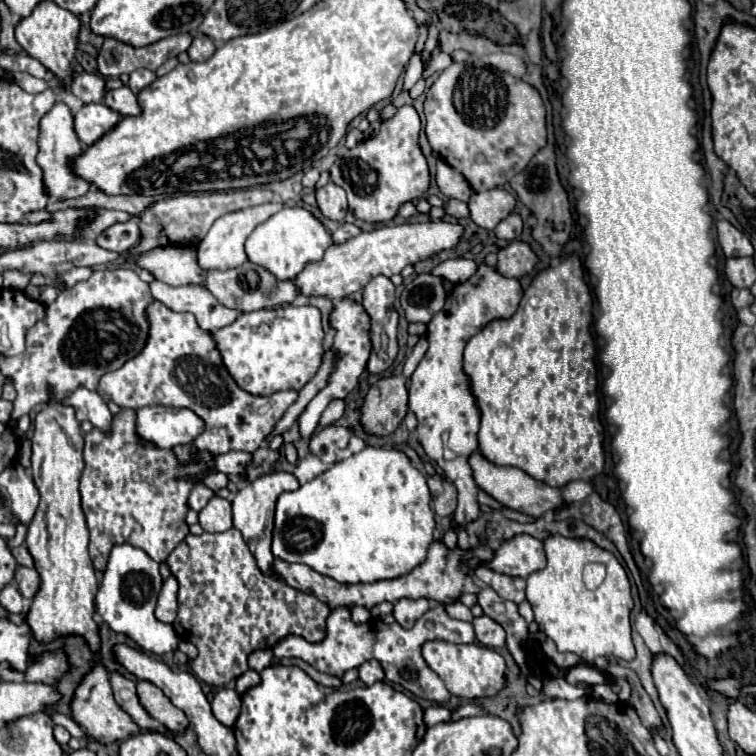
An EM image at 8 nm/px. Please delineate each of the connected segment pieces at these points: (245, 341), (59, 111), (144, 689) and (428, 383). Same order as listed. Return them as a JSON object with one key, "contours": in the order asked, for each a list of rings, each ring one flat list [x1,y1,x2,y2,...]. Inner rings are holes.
{"contours":[[[282,305,278,309,260,309,260,311,250,311,250,313,240,313,240,317,232,323,232,325,226,325,224,329,218,329,214,335,212,335,214,343,216,343,216,349,220,351,222,355,222,361,228,369,228,373,232,375,232,379,238,383,240,389,252,393,252,395,272,395,276,391,282,391,282,389,296,389,300,391,318,371,320,363,322,363,322,355,324,355,324,347,322,347,322,341,324,341,324,331,322,331,322,323,320,323,320,311,312,305,304,305,304,307,296,307,296,305]],[[54,103,54,107,44,115,44,119,40,121,40,137,38,137,38,157,36,163,40,165,42,173,44,173,44,189,48,189,48,195,52,199,74,199,84,195,90,189,90,183,76,177,72,173,72,161,84,151,80,145,80,139,76,137,74,131,74,121,72,121,72,113,70,107,66,103]],[[138,681,136,683,138,697,142,707,162,725,166,725,172,733,182,733,188,727,188,717,172,705,172,701,150,681]],[[480,265,478,273,464,281,454,285,452,293,446,297,446,305,436,317,428,323,428,351,418,363,416,371,410,377,410,403,408,407,418,417,418,441,422,443,426,455,434,459,446,473,446,477,456,485,458,489,458,509,454,513,454,523,458,527,466,527,470,521,474,521,480,513,476,495,478,487,472,479,472,471,468,465,468,455,478,449,478,427,480,427,480,411,476,407,476,401,470,393,468,377,462,371,462,351,472,335,484,329,486,323,492,319,508,319,518,309,518,303,522,299,522,287,516,279,506,279,496,273,496,269],[442,433,450,435,448,447,456,453,454,459,446,461,442,457]]]}

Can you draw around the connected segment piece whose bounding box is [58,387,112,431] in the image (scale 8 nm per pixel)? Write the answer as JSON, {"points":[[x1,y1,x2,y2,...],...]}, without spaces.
{"points":[[76,389,68,395,62,395,58,399,62,405,70,405,74,407,76,411,84,411,86,413,86,419,102,429,102,431,108,431,110,429,110,421,112,421,112,413,108,409,108,405,104,403,104,399,96,393,96,391,90,391,90,389]]}

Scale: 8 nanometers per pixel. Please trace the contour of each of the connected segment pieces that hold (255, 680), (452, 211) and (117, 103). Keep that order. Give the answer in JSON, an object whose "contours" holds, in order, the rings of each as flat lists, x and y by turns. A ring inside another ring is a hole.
{"contours":[[[248,669,246,673,242,673,242,675,236,679,236,691,242,695,246,689,250,689,250,687,254,687,254,685,258,685,258,683,260,683,260,675,258,675,256,671]],[[450,199,450,201,446,203,446,213,448,213,448,215,452,215,454,219,464,219,464,217,468,217,468,215,470,215,470,211,468,211,466,203,456,201,456,199]],[[120,87,120,89,114,89,114,91,108,91,106,97,104,97,104,103,114,109,116,113,120,115,138,115,140,113,140,105,138,105,138,99,136,95,128,89,128,87]]]}

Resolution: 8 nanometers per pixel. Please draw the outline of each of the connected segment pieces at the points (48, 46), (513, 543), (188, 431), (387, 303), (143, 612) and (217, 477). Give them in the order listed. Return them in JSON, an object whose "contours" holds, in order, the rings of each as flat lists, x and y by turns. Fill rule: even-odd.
{"contours":[[[42,1,34,7,34,11,20,19,16,25,16,41,22,45,22,49,38,59,46,69,50,69,60,81,68,83,72,77,72,67,70,61,76,55,76,39,78,39,78,29,80,21,74,13,58,7,54,1]],[[516,535,504,541,496,551,488,567,496,573,504,573,510,577,526,579,530,573,544,569,546,555,542,541,534,539,532,535]],[[152,405,138,409,136,429,144,441,162,449,172,449,190,445,204,431,204,421,200,421,192,409]],[[378,275,364,287,362,305,366,313,372,317,372,357,368,361,370,373,382,373,392,365,398,343,396,343,396,325,398,313,394,311,394,283]],[[116,545,110,553,108,567,98,587,96,611,116,633,128,635,142,651,154,655,176,651,178,637,172,625,160,623,154,617,160,587,162,587,162,577,158,573,158,563,152,561,148,553,132,545]],[[210,473,210,475,206,475,206,477,202,479,202,483,208,485,212,491,220,491,222,487,228,485,228,477,226,477,224,473]]]}

